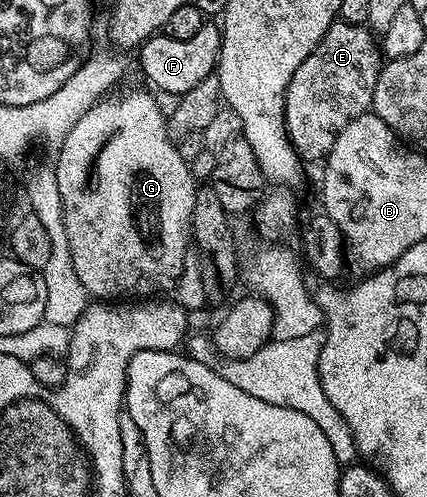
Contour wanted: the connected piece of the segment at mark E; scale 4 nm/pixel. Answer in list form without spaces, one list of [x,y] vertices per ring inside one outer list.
[[[337,21],[328,26],[322,41],[294,69],[294,77],[290,77],[290,85],[284,94],[284,124],[286,133],[294,145],[294,149],[300,155],[301,160],[317,159],[323,161],[327,159],[330,149],[334,149],[334,141],[338,141],[338,133],[354,121],[354,117],[365,114],[372,106],[374,97],[374,85],[380,76],[382,66],[382,47],[374,40],[373,32],[367,26],[359,23],[346,23]]]

